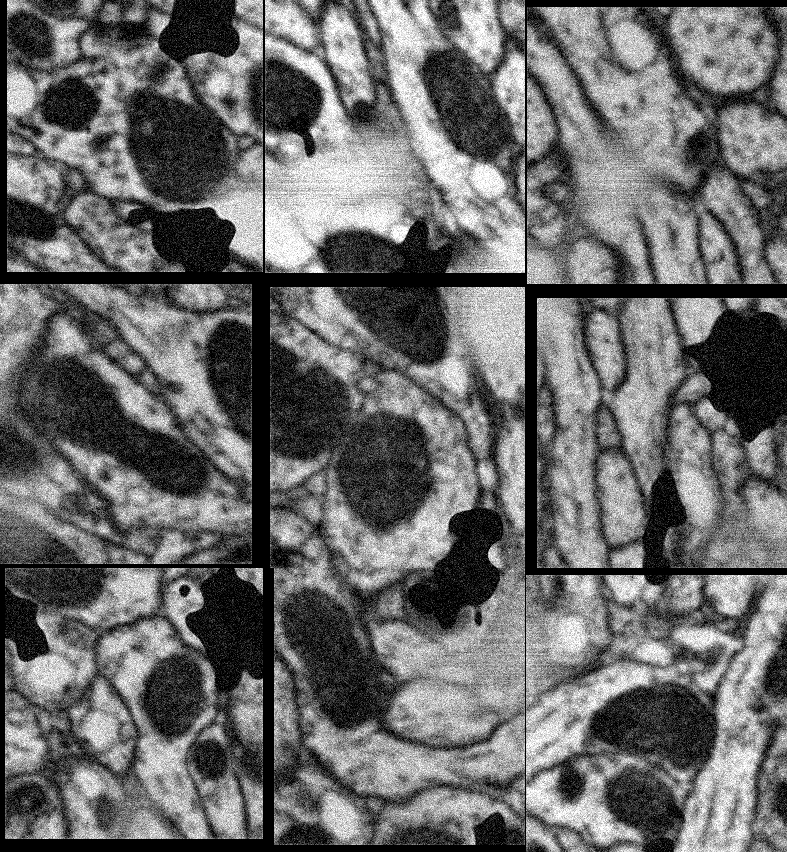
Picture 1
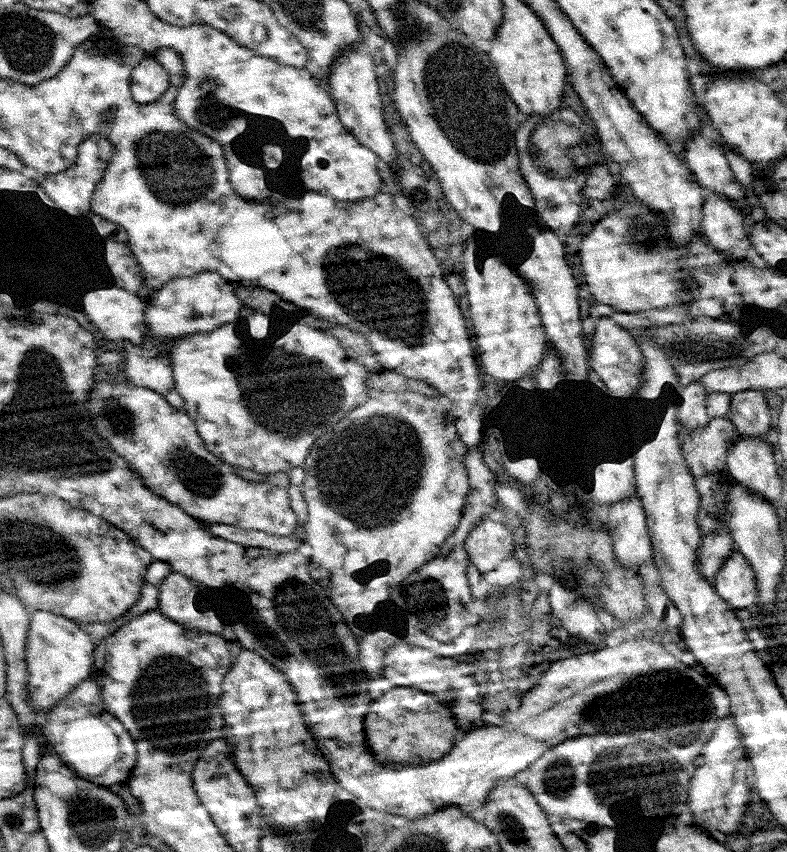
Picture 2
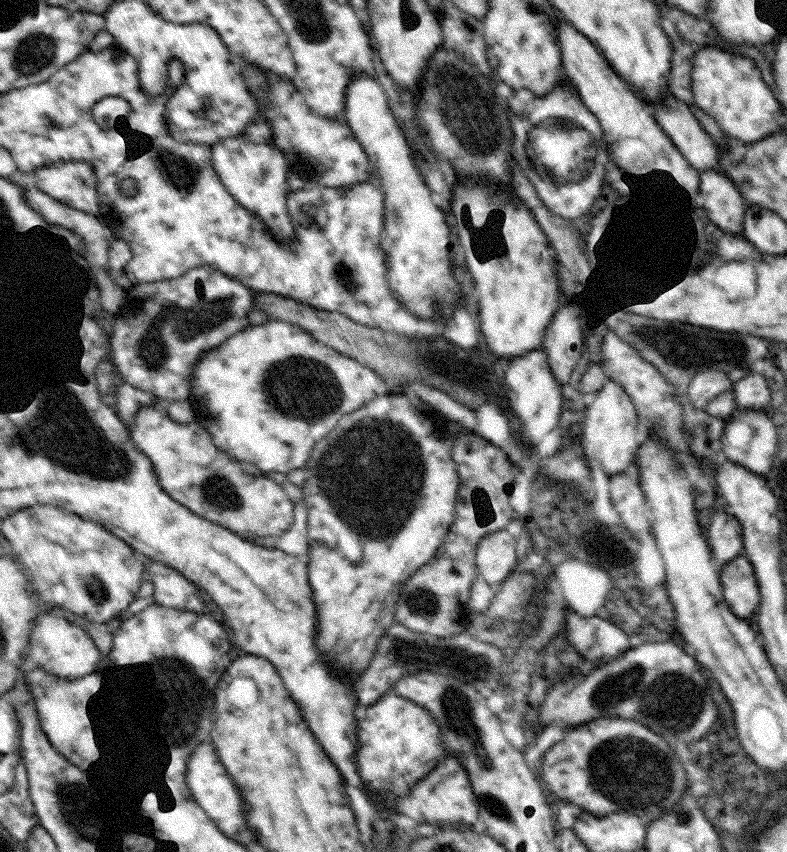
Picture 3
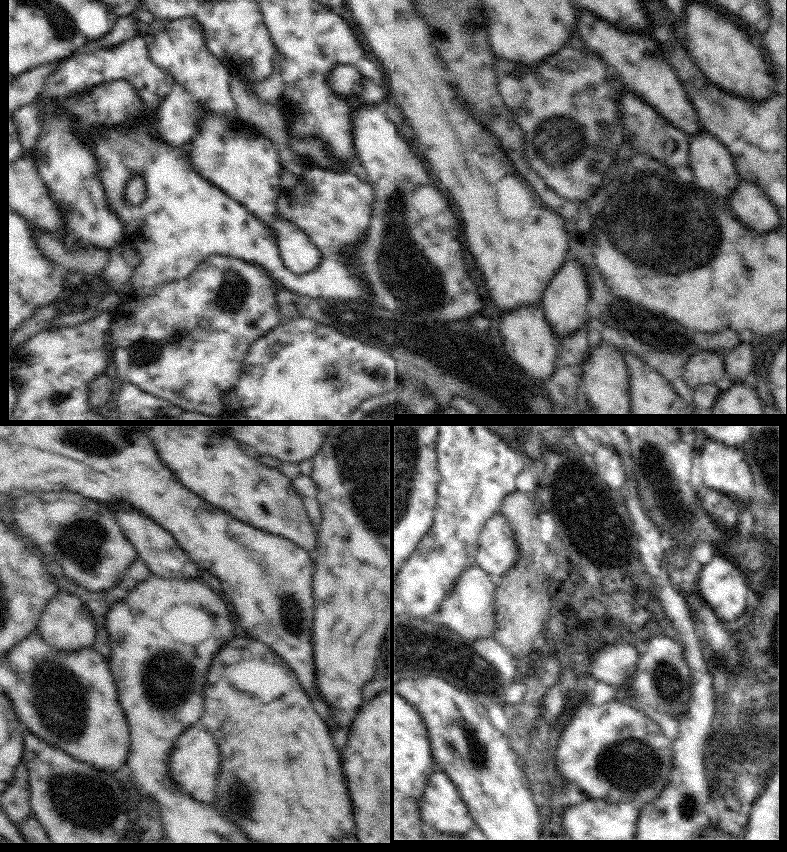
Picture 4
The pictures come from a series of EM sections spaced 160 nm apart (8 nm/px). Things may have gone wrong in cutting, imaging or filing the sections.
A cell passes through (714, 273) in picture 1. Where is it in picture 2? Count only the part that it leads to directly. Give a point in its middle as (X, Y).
(725, 227)

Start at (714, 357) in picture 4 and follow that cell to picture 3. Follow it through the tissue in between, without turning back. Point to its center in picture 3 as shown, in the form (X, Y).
(705, 387)

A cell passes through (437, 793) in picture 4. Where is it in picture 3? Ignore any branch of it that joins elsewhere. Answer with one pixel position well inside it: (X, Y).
(445, 798)

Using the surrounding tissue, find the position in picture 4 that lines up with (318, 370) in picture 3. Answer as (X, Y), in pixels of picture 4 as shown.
(335, 359)

